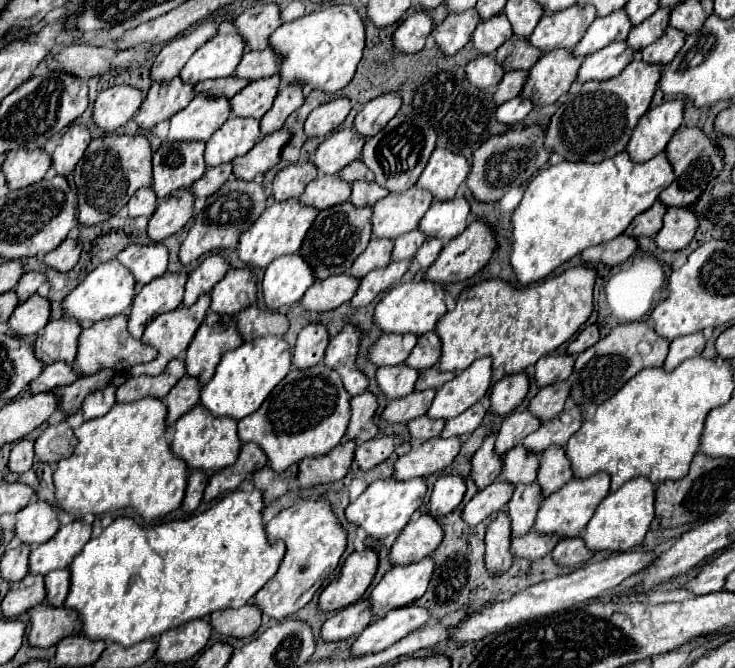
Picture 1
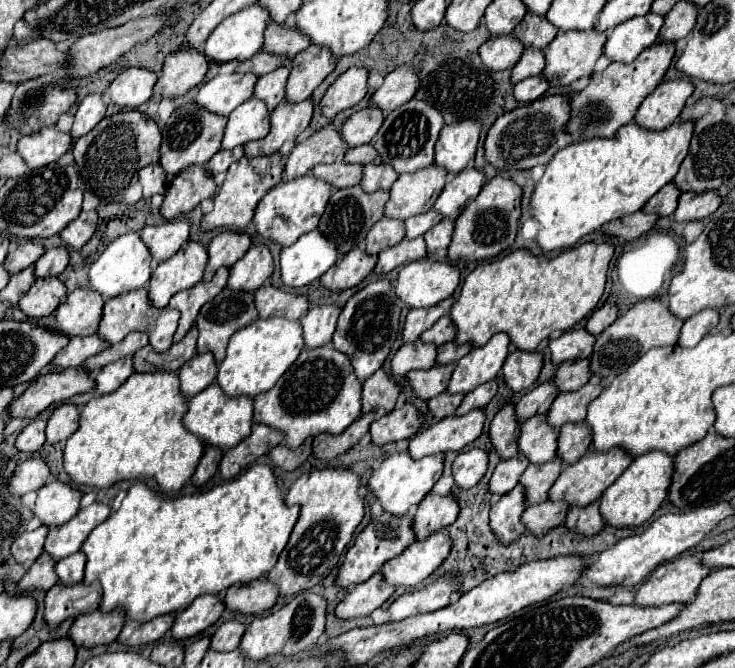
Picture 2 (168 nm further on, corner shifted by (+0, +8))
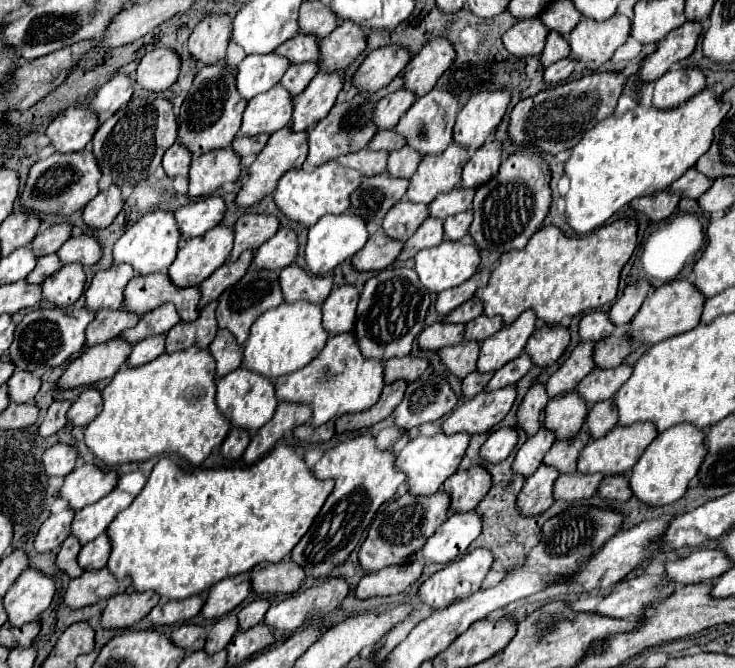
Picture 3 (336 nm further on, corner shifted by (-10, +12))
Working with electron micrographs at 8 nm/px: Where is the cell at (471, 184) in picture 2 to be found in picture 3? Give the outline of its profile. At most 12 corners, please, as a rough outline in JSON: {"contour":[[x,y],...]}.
{"contour":[[488,140],[462,170],[460,188],[480,188],[500,168],[502,148]]}

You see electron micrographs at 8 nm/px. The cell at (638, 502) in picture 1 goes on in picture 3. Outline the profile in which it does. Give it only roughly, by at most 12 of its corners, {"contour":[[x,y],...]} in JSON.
{"contour":[[704,432],[658,434],[630,472],[632,496],[676,502],[704,456]]}

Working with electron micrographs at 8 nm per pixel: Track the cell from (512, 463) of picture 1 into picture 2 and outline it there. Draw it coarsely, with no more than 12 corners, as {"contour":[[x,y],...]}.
{"contour":[[546,414],[522,422],[518,448],[532,464],[556,456]]}

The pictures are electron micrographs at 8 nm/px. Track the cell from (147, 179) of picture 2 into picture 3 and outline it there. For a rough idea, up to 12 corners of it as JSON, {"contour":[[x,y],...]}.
{"contour":[[178,142],[166,150],[162,168],[168,178],[186,176],[190,152]]}

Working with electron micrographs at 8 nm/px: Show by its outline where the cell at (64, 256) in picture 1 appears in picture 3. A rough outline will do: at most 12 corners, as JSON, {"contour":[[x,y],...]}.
{"contour":[[110,186],[86,204],[90,228],[106,228],[122,210],[120,188]]}

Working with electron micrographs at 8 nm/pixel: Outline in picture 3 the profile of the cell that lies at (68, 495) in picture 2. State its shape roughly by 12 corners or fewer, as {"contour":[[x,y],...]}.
{"contour":[[78,464],[58,492],[78,512],[116,486],[116,472]]}

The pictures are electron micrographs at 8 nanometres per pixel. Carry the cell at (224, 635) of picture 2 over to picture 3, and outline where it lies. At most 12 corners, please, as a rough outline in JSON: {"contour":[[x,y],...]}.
{"contour":[[254,600],[238,612],[238,632],[258,626],[270,608]]}

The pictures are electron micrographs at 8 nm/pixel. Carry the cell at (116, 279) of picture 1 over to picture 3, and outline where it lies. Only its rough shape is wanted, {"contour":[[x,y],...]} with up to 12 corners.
{"contour":[[150,212],[114,244],[112,264],[136,276],[166,272],[180,230]]}

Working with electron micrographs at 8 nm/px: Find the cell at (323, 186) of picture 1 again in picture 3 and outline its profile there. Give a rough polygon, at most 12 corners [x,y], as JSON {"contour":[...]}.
{"contour":[[388,152],[344,154],[336,160],[364,178],[386,170]]}

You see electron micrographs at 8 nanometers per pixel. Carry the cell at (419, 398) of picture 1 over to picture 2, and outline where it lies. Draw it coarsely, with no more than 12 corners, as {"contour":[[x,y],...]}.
{"contour":[[456,364],[412,370],[416,396],[430,400],[448,388]]}

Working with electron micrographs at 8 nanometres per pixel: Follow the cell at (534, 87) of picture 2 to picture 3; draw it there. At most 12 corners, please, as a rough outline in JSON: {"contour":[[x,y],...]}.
{"contour":[[564,58],[544,70],[546,84],[560,84],[576,68],[576,60]]}

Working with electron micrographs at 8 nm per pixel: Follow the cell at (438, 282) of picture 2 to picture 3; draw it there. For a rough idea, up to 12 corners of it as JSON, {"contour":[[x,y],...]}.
{"contour":[[444,240],[416,254],[416,274],[434,294],[476,274],[474,244]]}

